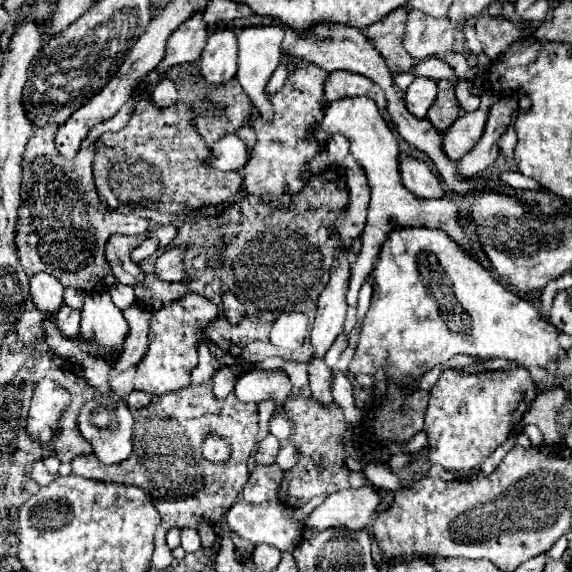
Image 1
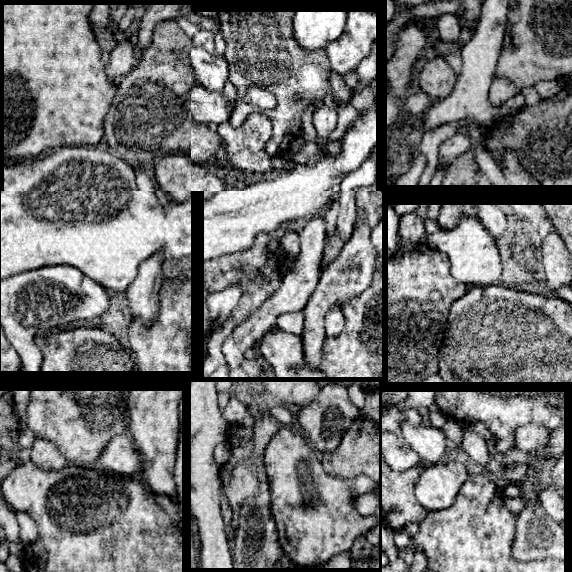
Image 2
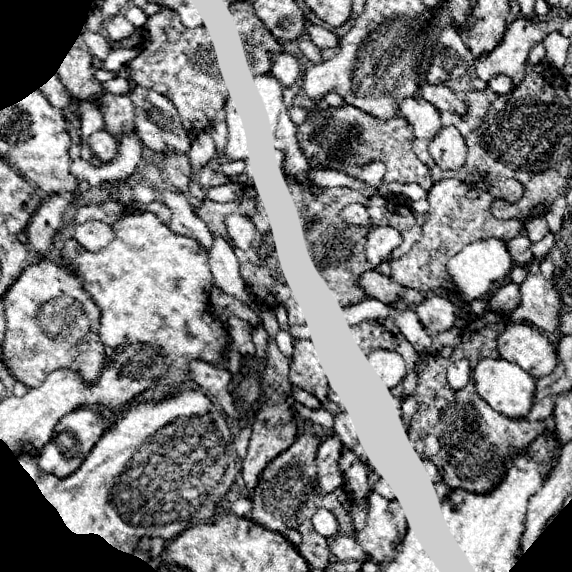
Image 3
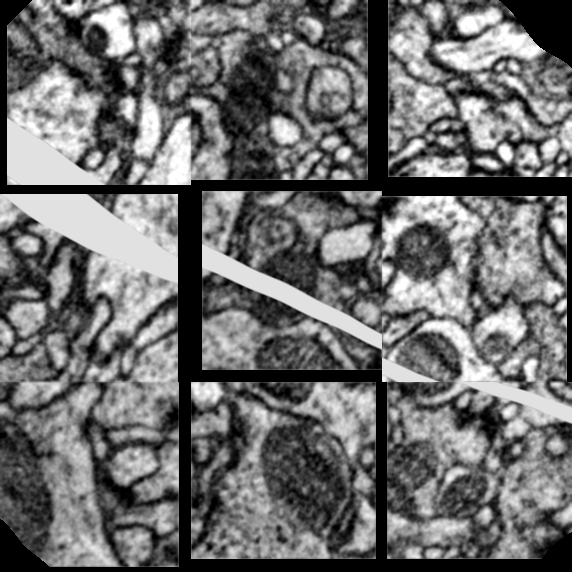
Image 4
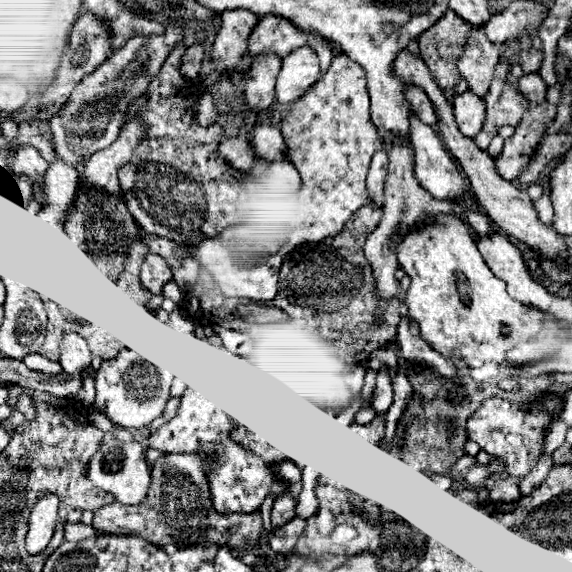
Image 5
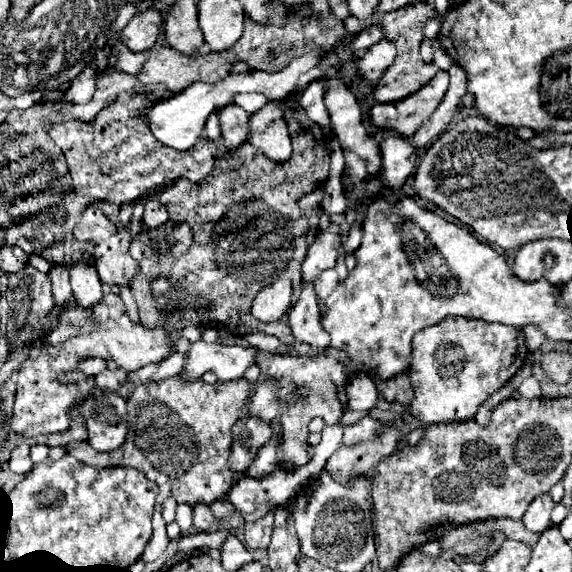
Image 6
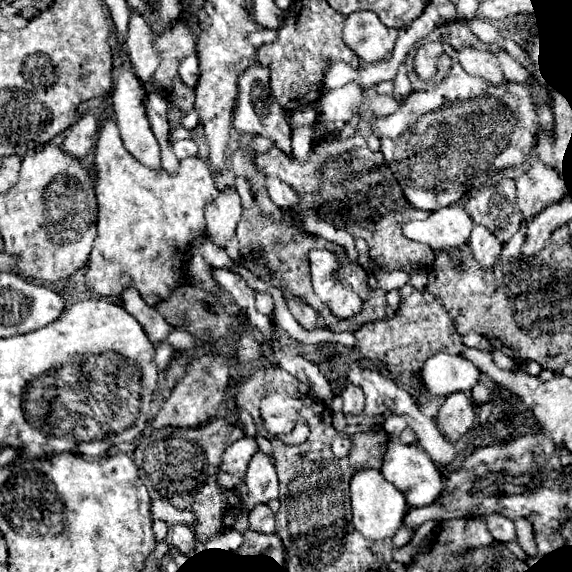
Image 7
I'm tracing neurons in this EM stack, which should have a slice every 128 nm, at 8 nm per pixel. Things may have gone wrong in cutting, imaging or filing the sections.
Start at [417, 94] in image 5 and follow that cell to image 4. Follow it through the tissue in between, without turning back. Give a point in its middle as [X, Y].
[56, 341]

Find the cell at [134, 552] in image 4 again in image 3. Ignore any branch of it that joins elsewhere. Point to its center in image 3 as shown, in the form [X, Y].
[539, 299]

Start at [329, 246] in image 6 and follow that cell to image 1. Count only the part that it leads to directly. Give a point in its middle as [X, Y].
[391, 207]

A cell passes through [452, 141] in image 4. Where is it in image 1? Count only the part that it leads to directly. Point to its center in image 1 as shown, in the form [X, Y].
[267, 453]

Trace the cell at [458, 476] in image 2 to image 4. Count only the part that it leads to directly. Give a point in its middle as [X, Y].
[496, 334]

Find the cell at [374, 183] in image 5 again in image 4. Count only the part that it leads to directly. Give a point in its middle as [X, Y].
[160, 324]

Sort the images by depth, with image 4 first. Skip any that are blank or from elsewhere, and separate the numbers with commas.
4, 5, 1, 6, 3, 7, 2

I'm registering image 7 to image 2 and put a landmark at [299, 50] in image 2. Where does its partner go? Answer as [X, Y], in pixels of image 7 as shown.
[357, 488]

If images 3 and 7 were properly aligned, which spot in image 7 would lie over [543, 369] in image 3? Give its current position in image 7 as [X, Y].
[411, 494]

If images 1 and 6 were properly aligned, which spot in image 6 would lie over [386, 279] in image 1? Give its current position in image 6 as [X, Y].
[367, 243]

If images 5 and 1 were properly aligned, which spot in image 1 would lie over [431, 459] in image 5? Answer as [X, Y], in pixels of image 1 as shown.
[390, 447]

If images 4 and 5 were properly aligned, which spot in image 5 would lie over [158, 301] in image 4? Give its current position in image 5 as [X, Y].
[398, 221]

